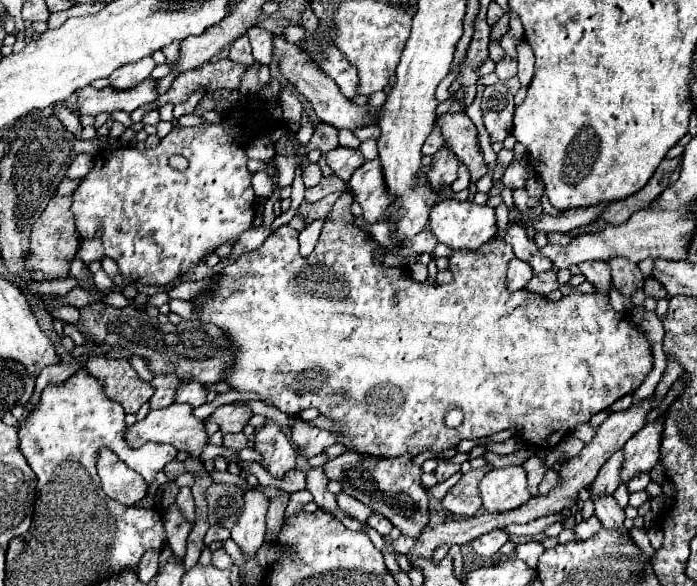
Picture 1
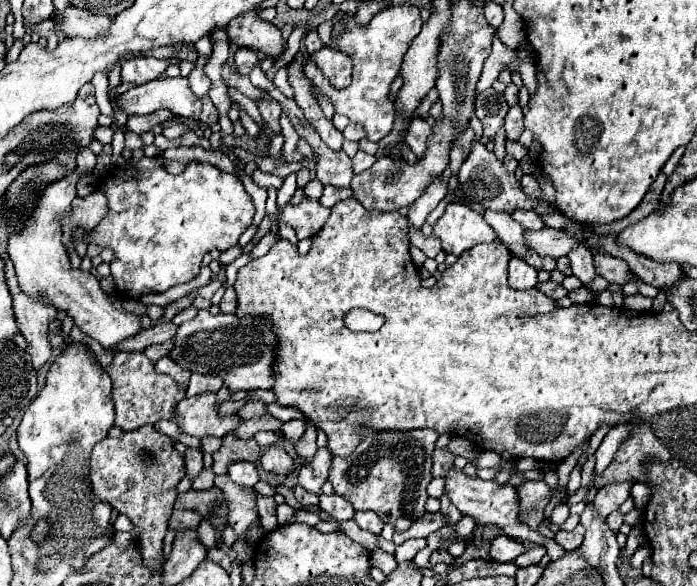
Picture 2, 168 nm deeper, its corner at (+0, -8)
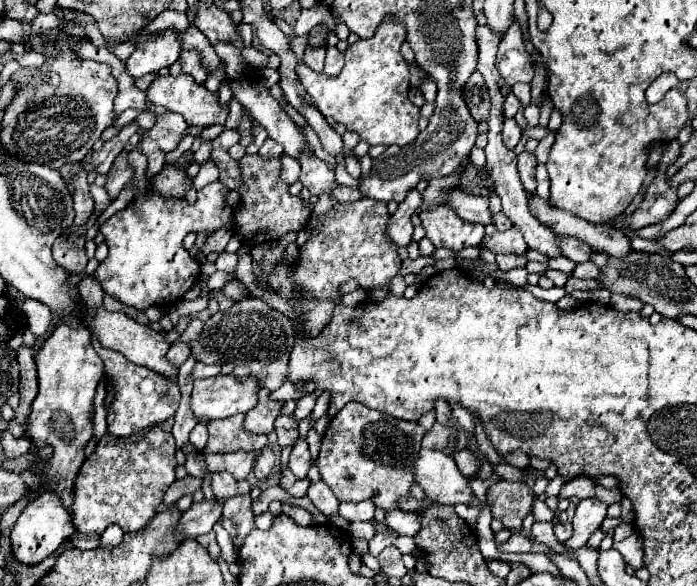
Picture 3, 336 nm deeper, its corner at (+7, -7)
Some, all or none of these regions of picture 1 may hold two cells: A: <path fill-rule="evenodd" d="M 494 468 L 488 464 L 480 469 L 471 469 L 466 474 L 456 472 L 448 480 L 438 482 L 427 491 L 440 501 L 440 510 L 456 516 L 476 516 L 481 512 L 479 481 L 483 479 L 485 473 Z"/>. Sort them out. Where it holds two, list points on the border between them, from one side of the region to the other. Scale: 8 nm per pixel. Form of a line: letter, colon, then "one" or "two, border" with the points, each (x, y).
A: two, border (462, 474), (450, 488), (439, 500)

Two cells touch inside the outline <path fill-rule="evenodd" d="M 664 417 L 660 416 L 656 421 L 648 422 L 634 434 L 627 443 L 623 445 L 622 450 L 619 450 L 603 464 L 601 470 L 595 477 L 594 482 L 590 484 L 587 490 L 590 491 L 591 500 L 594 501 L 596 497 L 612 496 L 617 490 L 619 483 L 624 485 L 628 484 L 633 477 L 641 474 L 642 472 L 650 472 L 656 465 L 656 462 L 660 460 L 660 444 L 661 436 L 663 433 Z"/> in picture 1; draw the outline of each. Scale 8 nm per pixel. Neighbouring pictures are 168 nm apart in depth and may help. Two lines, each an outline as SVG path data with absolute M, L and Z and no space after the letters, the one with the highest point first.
M664 417L648 422L623 445L623 462L619 474L620 483L628 484L642 472L650 472L660 460L660 444Z
M619 450L603 464L594 482L592 482L587 489L590 491L592 501L594 501L596 497L613 497L620 483L619 474L622 462L623 451Z

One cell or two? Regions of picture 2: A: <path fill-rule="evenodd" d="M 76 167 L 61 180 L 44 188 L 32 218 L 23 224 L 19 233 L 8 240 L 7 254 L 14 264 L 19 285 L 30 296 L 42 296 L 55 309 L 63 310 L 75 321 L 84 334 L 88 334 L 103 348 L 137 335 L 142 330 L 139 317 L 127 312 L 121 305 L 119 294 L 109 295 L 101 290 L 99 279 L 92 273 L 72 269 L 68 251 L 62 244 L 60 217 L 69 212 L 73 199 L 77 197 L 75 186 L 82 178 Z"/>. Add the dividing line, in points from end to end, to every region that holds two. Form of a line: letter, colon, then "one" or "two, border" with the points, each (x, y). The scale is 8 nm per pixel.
A: one

